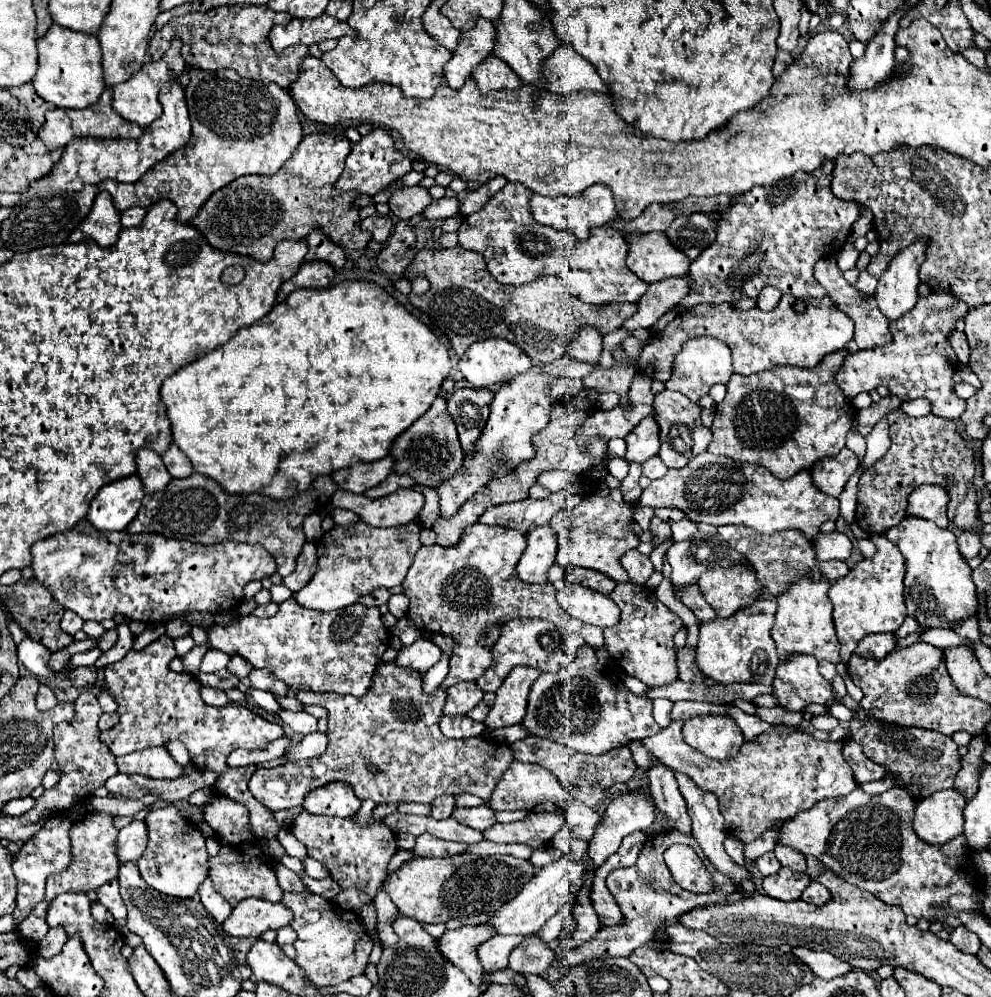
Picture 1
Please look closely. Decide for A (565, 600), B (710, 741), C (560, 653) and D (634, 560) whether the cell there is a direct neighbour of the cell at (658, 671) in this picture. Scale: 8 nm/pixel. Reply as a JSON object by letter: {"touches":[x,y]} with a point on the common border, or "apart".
{"A":{"touches":[619,612]},"B":"apart","C":"apart","D":{"touches":[637,584]}}

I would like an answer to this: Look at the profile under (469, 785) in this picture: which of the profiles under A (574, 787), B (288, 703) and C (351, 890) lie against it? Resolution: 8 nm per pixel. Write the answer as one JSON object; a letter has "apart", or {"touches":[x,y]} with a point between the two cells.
{"A":{"touches":[511,752]},"B":{"touches":[298,699]},"C":{"touches":[387,803]}}

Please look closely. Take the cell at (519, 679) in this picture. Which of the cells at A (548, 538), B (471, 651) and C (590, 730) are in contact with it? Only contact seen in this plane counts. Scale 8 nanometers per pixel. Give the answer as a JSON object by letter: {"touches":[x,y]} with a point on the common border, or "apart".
{"A":"apart","B":"apart","C":{"touches":[527,697]}}

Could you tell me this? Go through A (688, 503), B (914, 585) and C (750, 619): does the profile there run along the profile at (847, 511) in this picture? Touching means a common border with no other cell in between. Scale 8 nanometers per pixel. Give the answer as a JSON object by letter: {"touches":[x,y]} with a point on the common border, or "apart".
{"A":{"touches":[839,505]},"B":"apart","C":"apart"}

